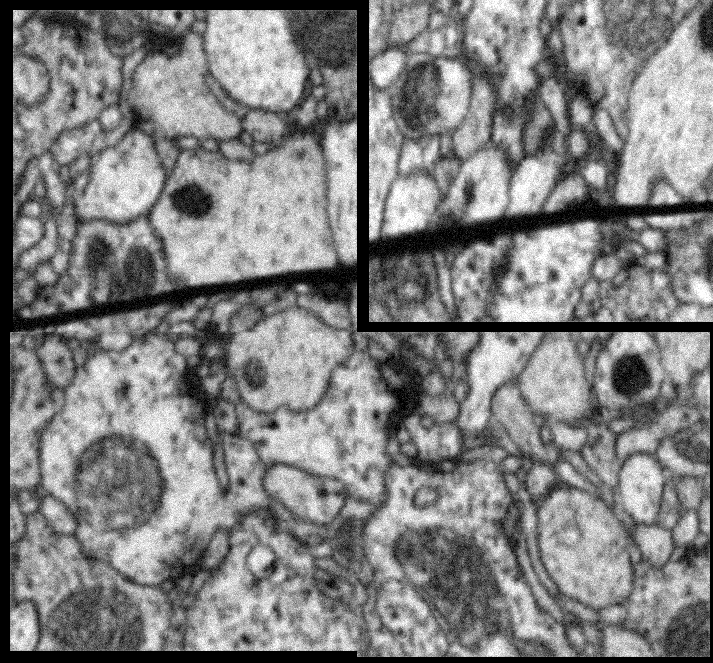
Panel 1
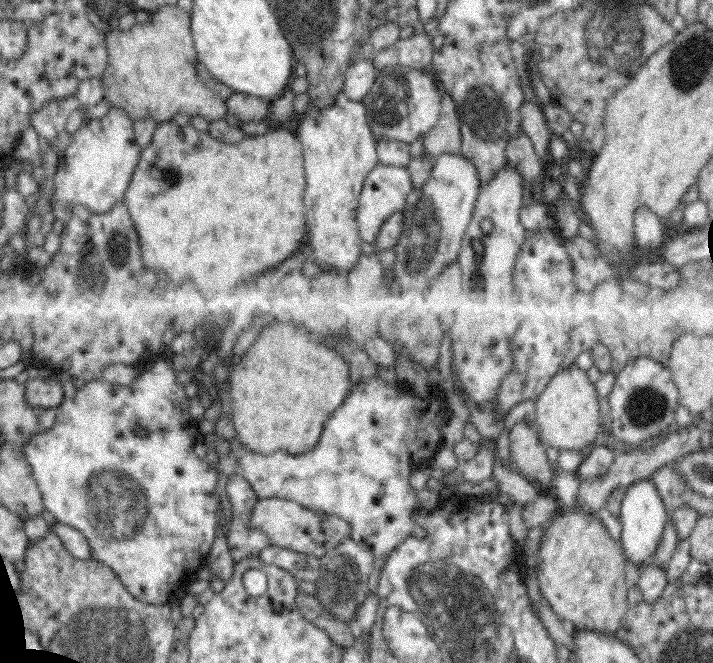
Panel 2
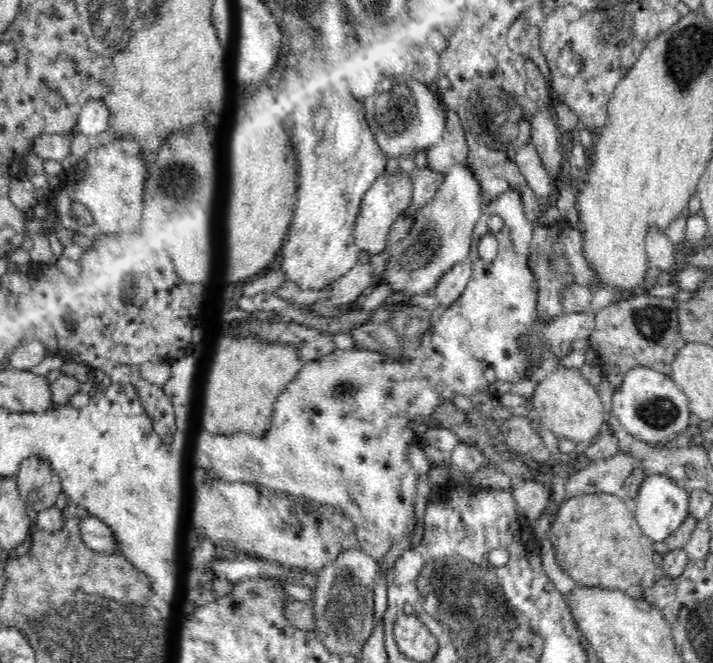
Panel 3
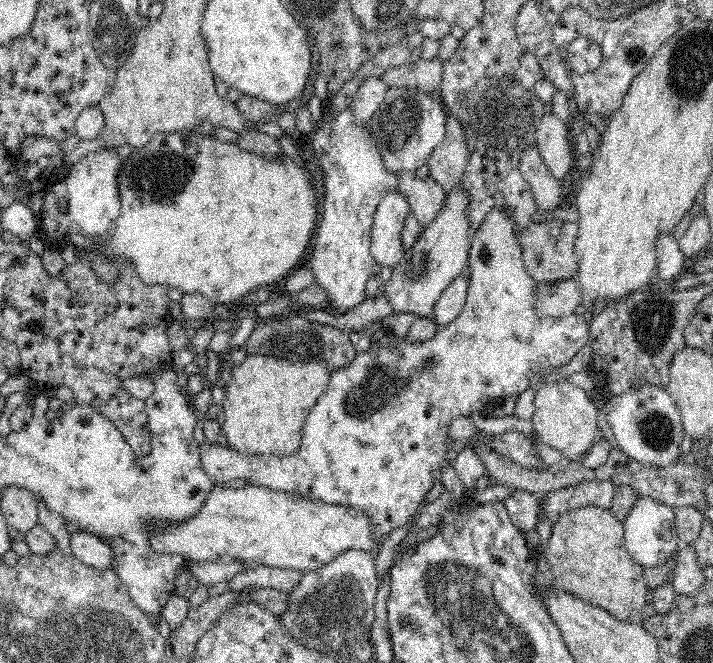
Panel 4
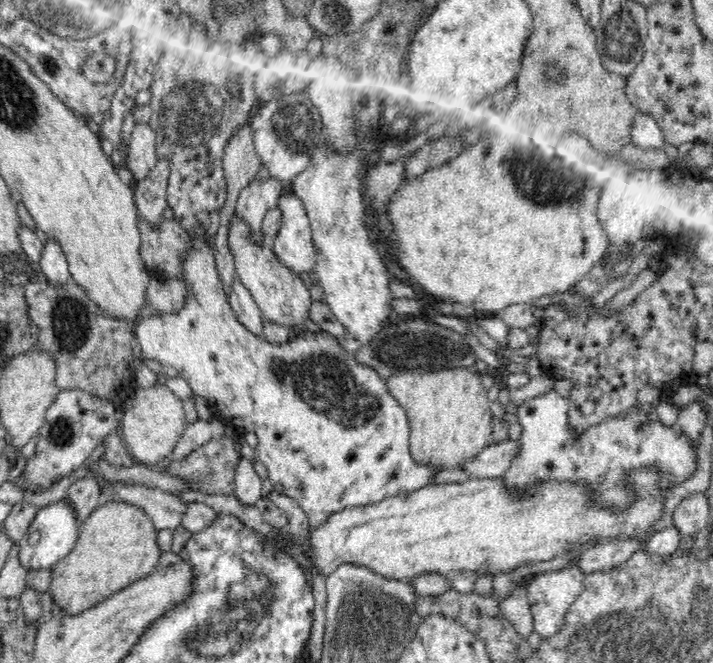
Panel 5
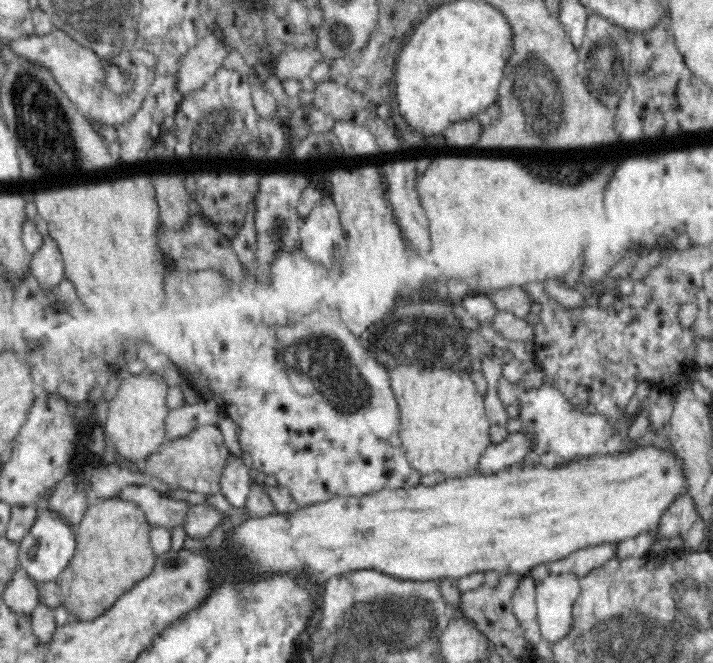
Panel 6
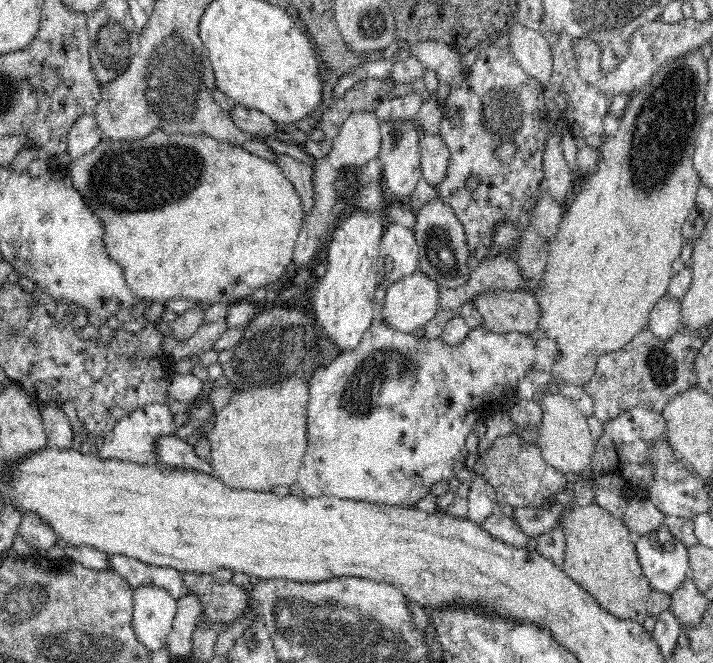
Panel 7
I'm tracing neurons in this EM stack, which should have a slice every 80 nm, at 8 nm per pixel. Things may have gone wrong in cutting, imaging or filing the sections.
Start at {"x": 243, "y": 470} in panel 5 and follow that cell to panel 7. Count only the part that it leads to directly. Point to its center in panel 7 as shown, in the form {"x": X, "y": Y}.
{"x": 483, "y": 501}

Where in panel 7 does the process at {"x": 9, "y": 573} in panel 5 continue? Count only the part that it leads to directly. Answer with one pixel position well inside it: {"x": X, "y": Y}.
{"x": 688, "y": 603}

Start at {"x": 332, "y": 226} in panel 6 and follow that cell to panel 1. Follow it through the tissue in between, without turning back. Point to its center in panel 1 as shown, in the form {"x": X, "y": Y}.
{"x": 410, "y": 203}

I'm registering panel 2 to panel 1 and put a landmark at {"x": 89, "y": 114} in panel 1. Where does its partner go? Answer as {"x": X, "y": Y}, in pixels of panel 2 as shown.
{"x": 70, "y": 78}

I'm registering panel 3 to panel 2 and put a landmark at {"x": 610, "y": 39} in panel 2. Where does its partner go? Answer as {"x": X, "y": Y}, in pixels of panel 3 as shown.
{"x": 611, "y": 22}

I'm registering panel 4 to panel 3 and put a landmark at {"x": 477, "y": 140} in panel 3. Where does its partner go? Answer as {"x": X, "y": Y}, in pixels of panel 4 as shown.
{"x": 480, "y": 136}

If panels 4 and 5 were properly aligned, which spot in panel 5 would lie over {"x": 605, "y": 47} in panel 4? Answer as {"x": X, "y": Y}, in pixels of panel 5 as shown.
{"x": 83, "y": 57}

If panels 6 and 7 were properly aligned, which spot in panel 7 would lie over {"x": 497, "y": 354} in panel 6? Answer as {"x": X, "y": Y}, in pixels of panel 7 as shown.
{"x": 209, "y": 366}

